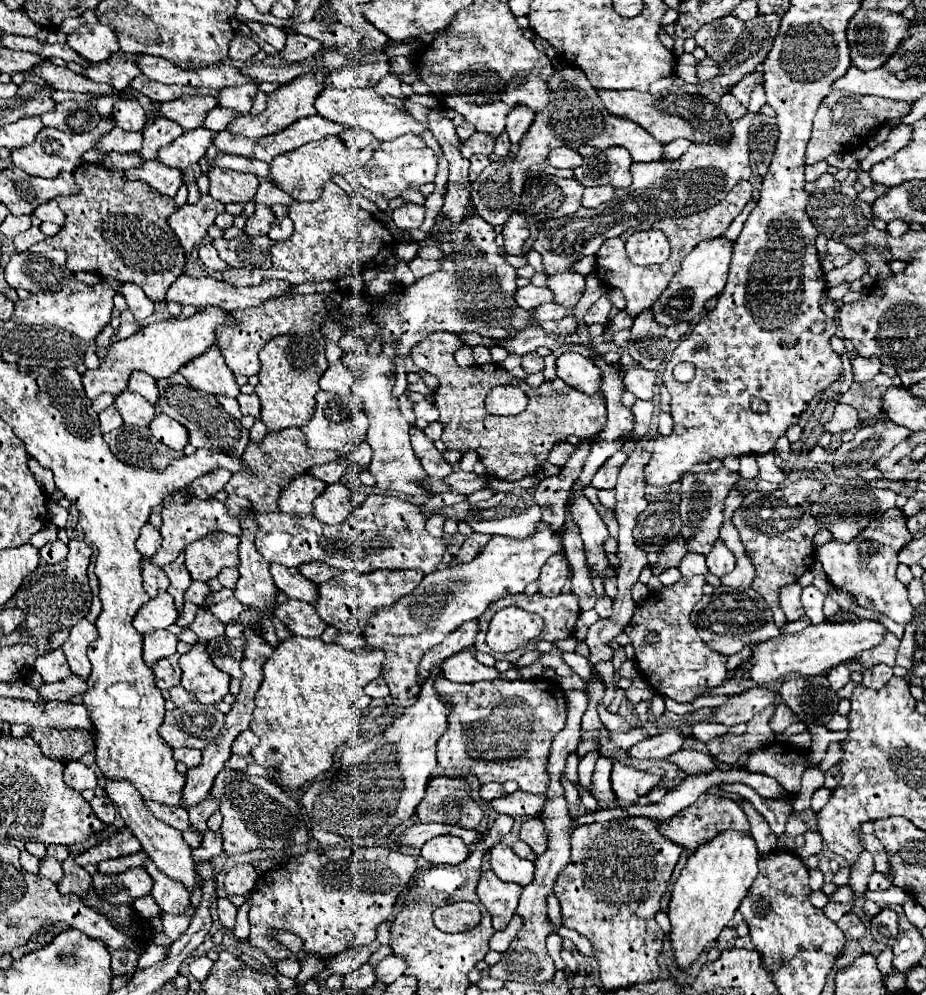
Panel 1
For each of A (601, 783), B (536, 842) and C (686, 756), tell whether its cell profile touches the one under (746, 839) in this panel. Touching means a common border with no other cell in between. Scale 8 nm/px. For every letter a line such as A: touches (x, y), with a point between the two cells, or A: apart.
A: apart
B: apart
C: apart

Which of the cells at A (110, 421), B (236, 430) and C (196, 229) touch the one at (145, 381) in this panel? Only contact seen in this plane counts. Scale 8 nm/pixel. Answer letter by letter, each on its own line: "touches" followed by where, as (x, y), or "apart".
A: apart
B: touches (157, 390)
C: apart

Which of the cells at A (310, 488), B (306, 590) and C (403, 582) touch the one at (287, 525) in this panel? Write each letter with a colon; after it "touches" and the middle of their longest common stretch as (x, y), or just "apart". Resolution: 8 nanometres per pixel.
A: touches (294, 515)
B: touches (283, 565)
C: touches (384, 569)

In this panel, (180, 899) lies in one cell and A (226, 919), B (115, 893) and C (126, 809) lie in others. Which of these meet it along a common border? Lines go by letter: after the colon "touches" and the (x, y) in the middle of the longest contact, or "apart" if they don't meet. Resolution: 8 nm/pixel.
A: apart
B: touches (151, 878)
C: touches (168, 876)

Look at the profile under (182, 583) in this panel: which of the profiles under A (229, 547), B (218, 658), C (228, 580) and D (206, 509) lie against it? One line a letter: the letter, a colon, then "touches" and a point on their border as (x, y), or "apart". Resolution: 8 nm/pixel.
A: touches (186, 567)
B: apart
C: apart
D: touches (173, 561)

